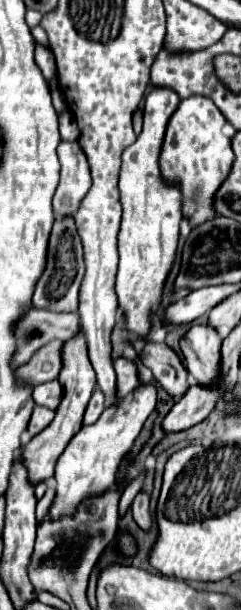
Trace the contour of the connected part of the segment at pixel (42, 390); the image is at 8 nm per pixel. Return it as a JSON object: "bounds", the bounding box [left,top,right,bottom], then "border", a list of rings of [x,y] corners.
{"bounds":[32,380,62,410],"border":[[[52,380],[52,382],[36,386],[34,392],[32,392],[32,398],[34,398],[36,406],[44,406],[44,408],[56,410],[58,404],[60,404],[60,398],[62,398],[62,390],[60,390],[58,380]]]}

